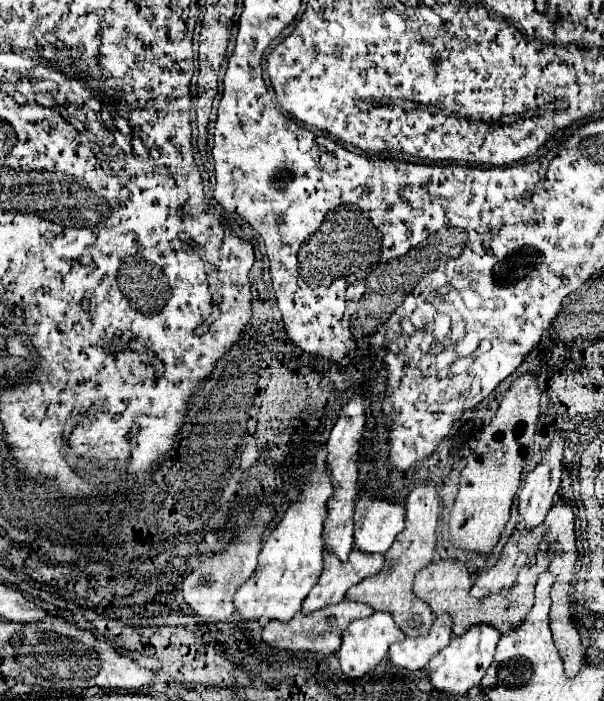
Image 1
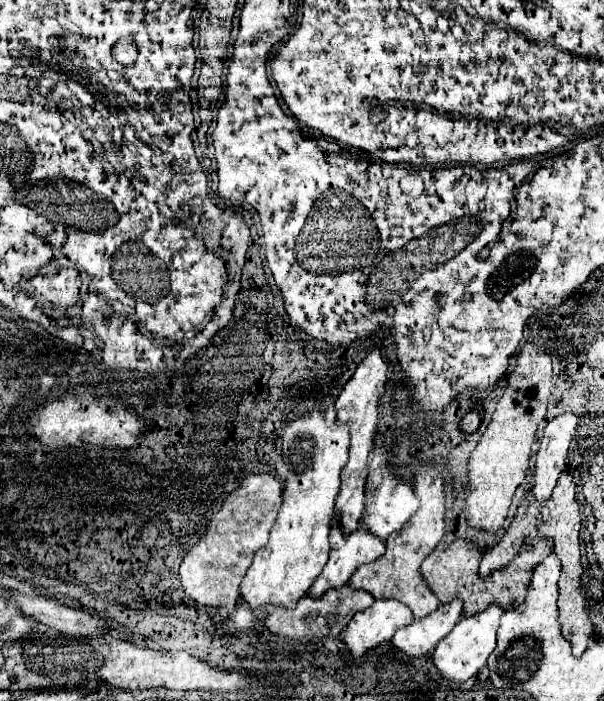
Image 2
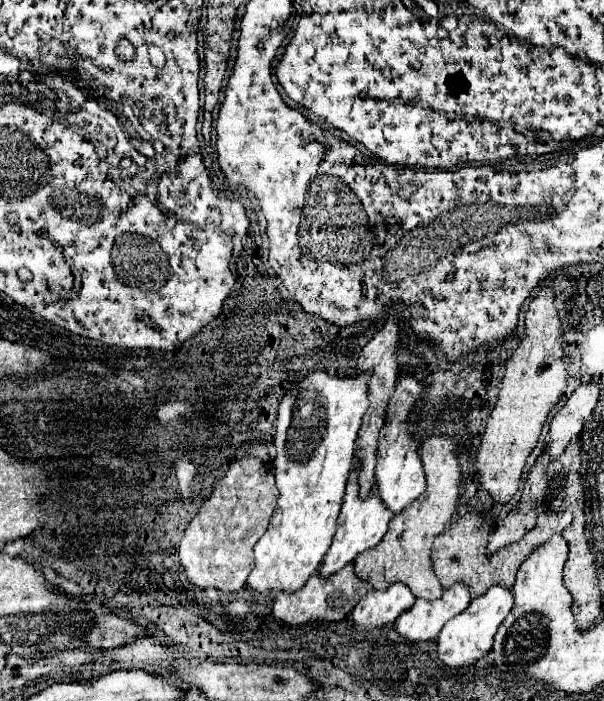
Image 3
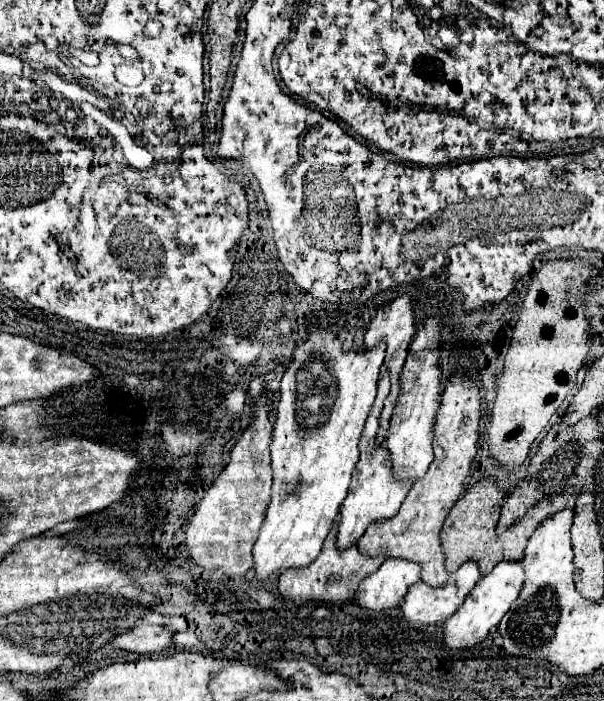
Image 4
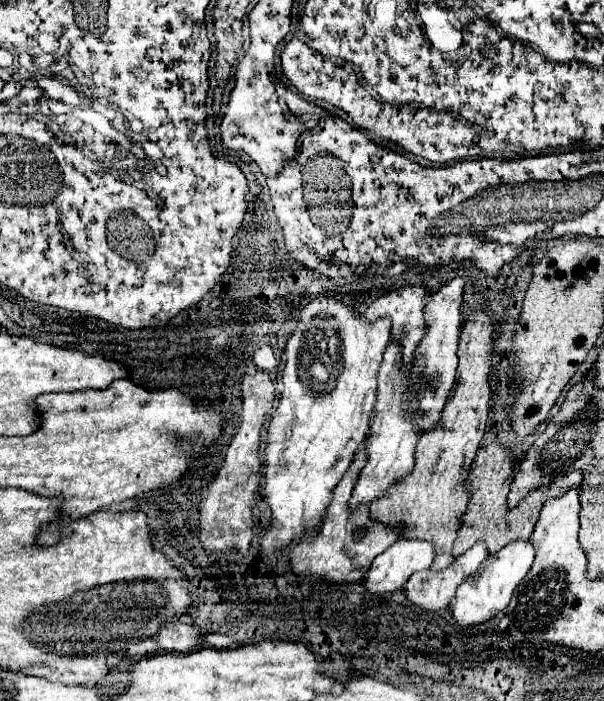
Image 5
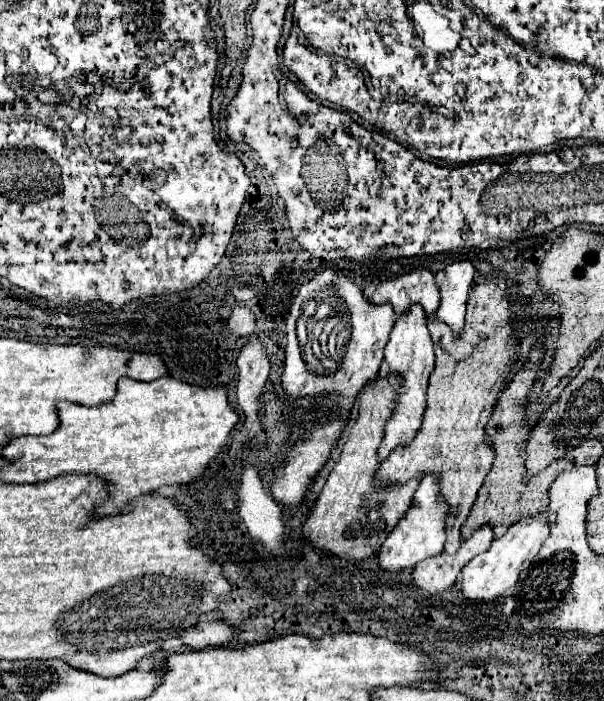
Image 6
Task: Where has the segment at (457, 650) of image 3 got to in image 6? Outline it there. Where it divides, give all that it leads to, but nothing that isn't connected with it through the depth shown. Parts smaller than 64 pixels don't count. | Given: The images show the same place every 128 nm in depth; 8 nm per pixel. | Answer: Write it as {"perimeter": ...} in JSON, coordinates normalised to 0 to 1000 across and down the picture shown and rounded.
{"perimeter":[[[891,730],[891,736],[871,736],[868,742],[858,742],[858,748],[848,748],[841,759],[828,767],[818,767],[808,787],[785,793],[775,807],[768,807],[765,816],[765,847],[768,853],[781,859],[811,859],[841,845],[844,836],[858,827],[858,819],[877,807],[884,793],[894,787],[901,770],[907,767],[907,733]]]}

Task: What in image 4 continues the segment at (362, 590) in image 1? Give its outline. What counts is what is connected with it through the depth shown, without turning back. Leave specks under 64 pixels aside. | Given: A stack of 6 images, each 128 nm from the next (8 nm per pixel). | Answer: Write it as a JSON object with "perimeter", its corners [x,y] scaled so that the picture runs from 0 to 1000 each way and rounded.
{"perimeter":[[[758,528],[742,545],[738,545],[738,556],[732,565],[732,576],[725,585],[725,596],[722,596],[722,608],[719,608],[719,656],[709,668],[709,673],[685,688],[685,693],[679,696],[675,708],[669,710],[662,730],[649,739],[639,742],[636,748],[616,748],[616,753],[609,753],[609,759],[603,759],[603,765],[593,770],[596,785],[609,787],[613,793],[619,790],[639,790],[639,793],[666,793],[672,799],[685,799],[699,805],[699,819],[695,827],[702,827],[712,836],[732,836],[742,827],[742,813],[735,807],[735,787],[732,787],[732,776],[728,776],[728,753],[742,736],[742,728],[752,722],[752,716],[765,708],[768,702],[768,682],[775,679],[778,662],[788,650],[788,631],[795,625],[795,602],[798,602],[798,571],[795,571],[795,553],[788,553],[788,545],[772,536],[765,528]]]}

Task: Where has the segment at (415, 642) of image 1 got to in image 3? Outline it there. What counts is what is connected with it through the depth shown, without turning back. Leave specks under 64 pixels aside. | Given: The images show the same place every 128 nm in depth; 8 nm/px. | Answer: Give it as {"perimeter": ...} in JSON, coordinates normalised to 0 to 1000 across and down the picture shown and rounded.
{"perimeter":[[[772,833],[738,839],[728,856],[689,856],[675,873],[656,884],[656,899],[675,913],[722,913],[732,893],[775,867],[781,847]]]}

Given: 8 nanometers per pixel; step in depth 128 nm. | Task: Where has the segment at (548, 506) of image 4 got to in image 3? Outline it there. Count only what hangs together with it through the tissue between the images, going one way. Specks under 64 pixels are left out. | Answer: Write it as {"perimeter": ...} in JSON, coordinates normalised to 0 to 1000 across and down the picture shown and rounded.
{"perimeter":[[[775,730],[762,736],[738,759],[722,765],[719,779],[715,779],[715,802],[719,802],[722,822],[728,825],[735,839],[745,839],[755,830],[772,830],[778,836],[781,850],[795,850],[815,833],[831,833],[838,839],[848,839],[854,816],[861,805],[868,802],[868,796],[884,782],[901,776],[901,770],[907,770],[914,762],[934,756],[944,745],[947,745],[947,730],[930,730],[930,733],[901,730],[887,739],[887,753],[871,759],[864,770],[858,770],[854,776],[841,776],[841,782],[831,782],[828,787],[821,787],[821,793],[808,796],[805,779],[808,779],[808,762],[815,756],[815,736],[798,733],[798,730]]]}

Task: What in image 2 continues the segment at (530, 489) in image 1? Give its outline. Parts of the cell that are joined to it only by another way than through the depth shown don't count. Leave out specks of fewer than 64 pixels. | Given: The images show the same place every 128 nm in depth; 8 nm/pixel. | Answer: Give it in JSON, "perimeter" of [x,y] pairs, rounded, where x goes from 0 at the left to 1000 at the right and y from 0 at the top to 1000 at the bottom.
{"perimeter":[[[930,591],[914,596],[901,611],[901,625],[887,645],[887,665],[881,679],[881,699],[891,713],[907,713],[934,659],[940,650],[940,636],[957,608],[954,591]]]}

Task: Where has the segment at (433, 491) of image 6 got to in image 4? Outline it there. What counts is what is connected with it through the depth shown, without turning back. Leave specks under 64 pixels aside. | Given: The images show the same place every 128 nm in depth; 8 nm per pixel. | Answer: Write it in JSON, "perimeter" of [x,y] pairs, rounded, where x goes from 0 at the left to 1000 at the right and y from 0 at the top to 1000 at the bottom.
{"perimeter":[[[642,796],[619,819],[609,819],[589,845],[589,862],[609,870],[659,864],[675,836],[695,827],[695,805],[669,796]]]}

